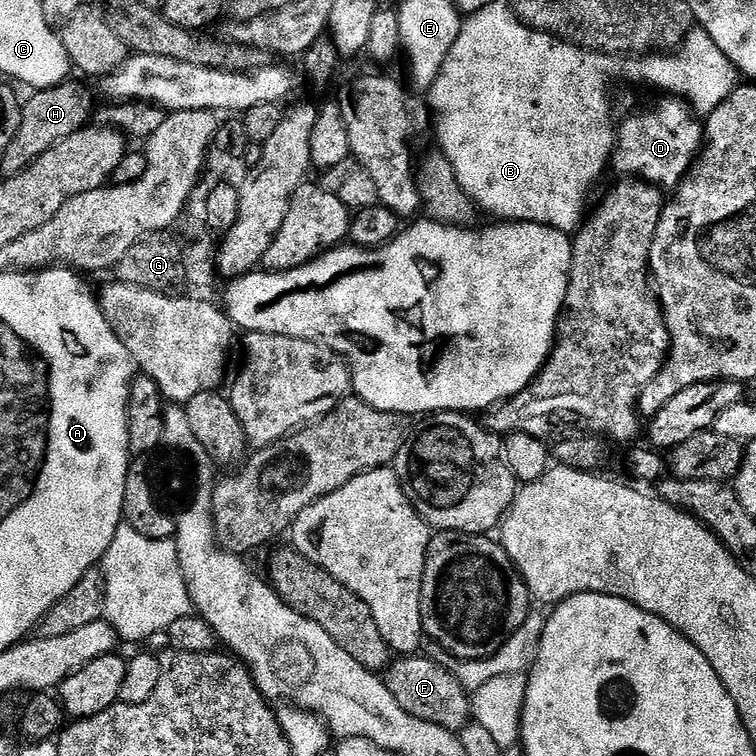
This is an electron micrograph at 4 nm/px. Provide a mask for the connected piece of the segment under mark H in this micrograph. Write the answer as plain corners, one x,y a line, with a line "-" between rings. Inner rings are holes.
65,82
56,84
53,88
41,88
33,91
29,100
23,101
24,117
2,162
5,177
17,176
22,170
29,168
39,156
46,154
46,150
58,146
58,142
70,138
70,134
89,123
94,112
92,96
82,85
72,83

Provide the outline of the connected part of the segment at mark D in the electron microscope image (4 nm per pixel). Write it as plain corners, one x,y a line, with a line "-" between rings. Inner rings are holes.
664,98
661,104
644,108
619,121
610,168
613,173
621,172
621,177
643,180
661,189
672,190
693,171
704,141
704,125
691,107
679,98

